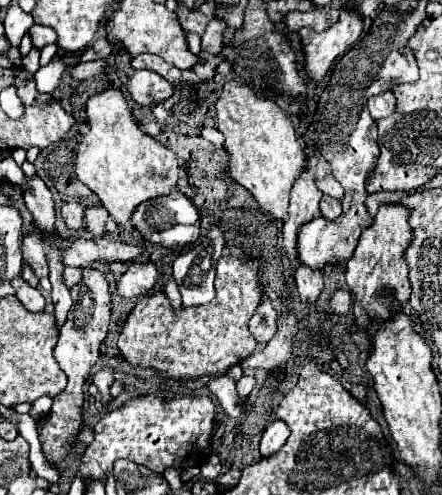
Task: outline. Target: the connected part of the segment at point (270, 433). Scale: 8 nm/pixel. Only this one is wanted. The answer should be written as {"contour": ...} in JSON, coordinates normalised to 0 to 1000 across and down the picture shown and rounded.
{"contour":[[[638,851],[611,855],[611,863],[597,871],[597,879],[588,887],[588,919],[593,923],[620,919],[647,895],[652,879],[656,879],[656,867],[647,855],[638,855]]]}

